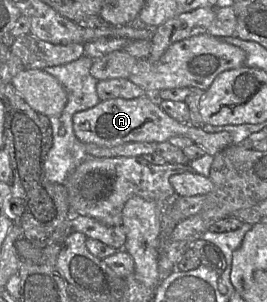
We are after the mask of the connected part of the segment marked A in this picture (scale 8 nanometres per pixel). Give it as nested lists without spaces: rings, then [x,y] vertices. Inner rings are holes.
[[[150,96],[134,99],[114,98],[100,101],[96,106],[79,111],[73,115],[73,127],[76,137],[83,143],[93,143],[103,147],[114,147],[129,142],[162,143],[175,136],[184,136],[214,156],[232,145],[228,132],[208,133],[191,123],[180,123],[166,114]]]

